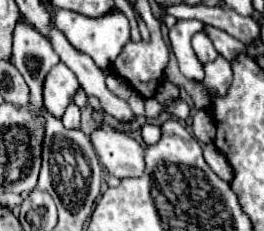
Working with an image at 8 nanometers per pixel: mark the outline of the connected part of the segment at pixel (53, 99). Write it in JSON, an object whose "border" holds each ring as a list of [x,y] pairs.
{"border":[[[59,63],[51,69],[51,73],[45,79],[43,97],[45,97],[45,109],[55,115],[57,119],[63,117],[67,105],[73,103],[75,93],[79,91],[81,83],[77,81],[75,73],[65,65]]]}

